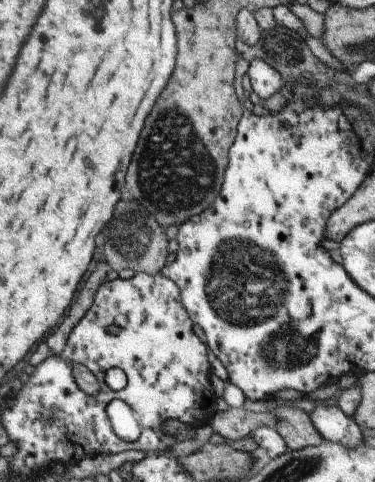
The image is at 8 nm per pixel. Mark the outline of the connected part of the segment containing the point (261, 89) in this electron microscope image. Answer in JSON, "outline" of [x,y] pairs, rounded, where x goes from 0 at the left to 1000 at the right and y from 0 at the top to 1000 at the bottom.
{"outline":[[[704,122],[667,127],[661,158],[677,193],[693,205],[725,201],[731,193],[747,189],[747,180],[757,174],[752,156],[717,129],[704,127]]]}

